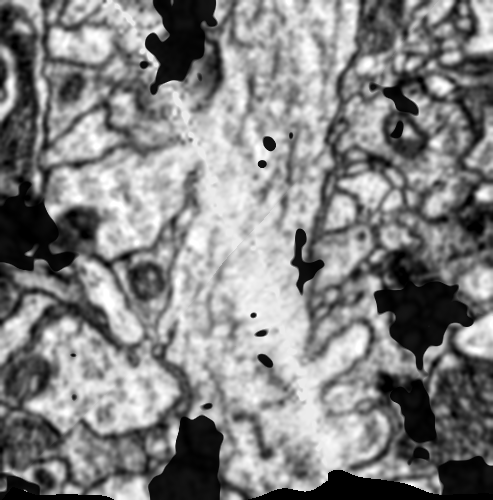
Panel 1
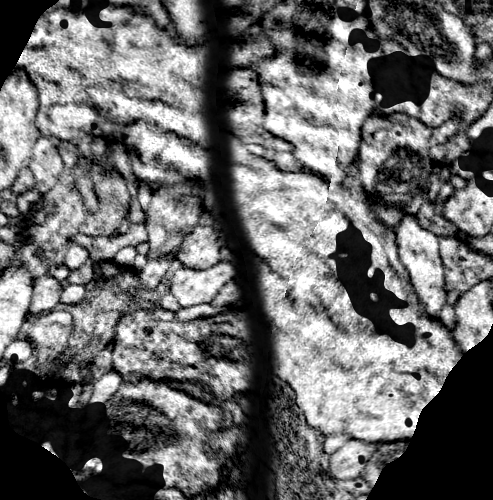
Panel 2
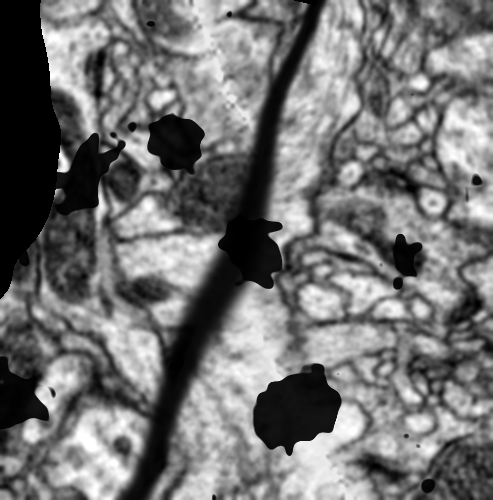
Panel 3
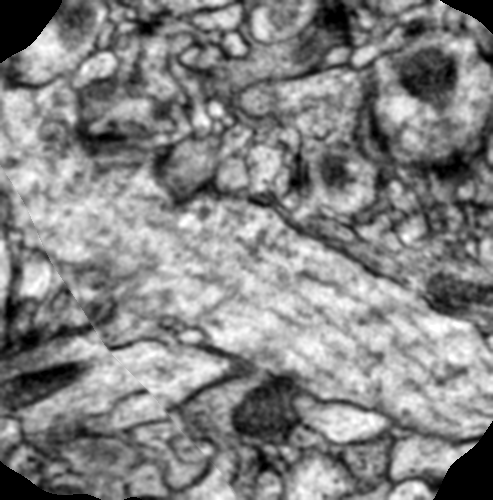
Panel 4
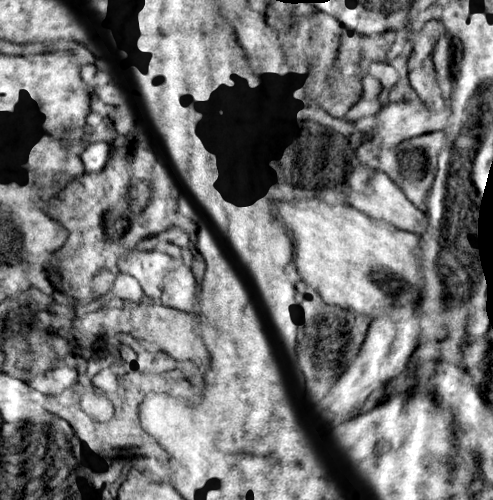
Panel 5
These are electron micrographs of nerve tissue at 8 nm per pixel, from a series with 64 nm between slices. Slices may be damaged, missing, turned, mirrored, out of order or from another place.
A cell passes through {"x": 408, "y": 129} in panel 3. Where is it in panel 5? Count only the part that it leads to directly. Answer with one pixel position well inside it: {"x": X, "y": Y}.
{"x": 109, "y": 95}

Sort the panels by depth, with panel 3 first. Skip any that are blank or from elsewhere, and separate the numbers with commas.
3, 5, 1, 2, 4

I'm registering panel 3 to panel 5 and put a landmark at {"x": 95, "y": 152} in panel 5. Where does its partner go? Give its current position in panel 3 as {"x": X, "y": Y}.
{"x": 430, "y": 196}

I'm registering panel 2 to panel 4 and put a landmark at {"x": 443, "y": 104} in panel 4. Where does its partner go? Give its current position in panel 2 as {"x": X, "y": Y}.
{"x": 186, "y": 438}

